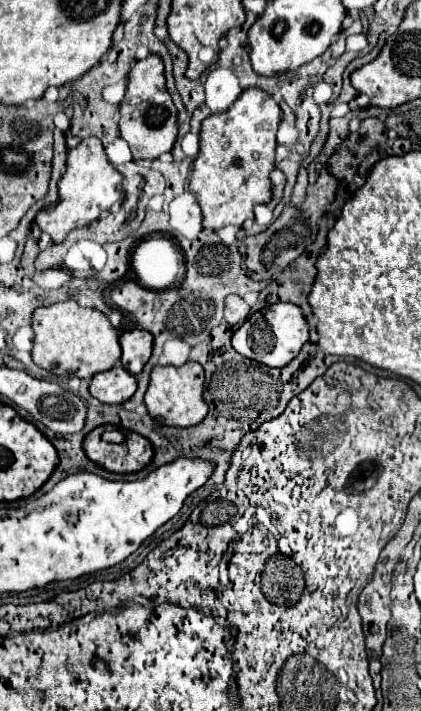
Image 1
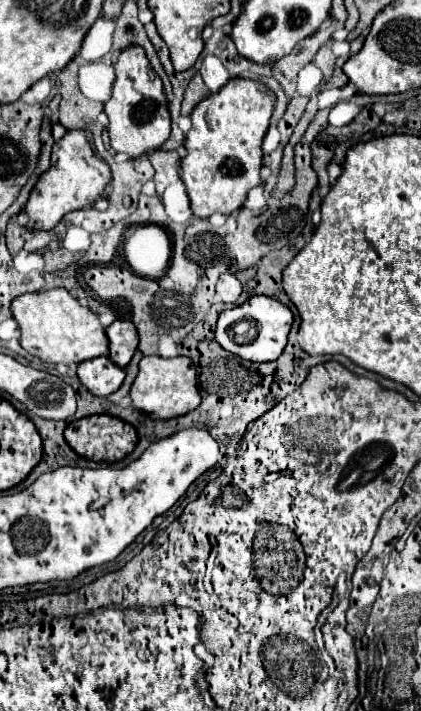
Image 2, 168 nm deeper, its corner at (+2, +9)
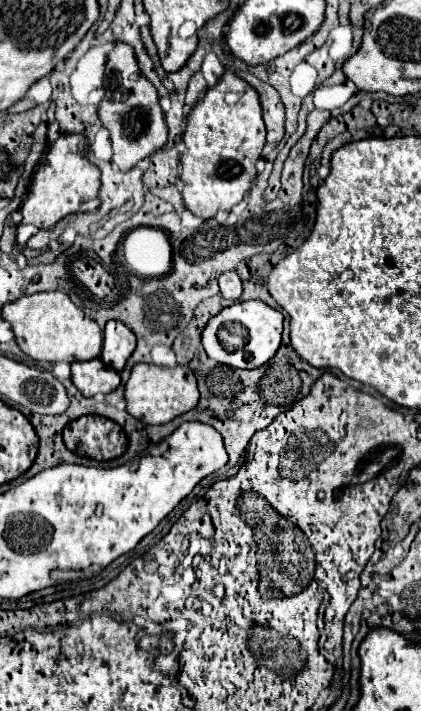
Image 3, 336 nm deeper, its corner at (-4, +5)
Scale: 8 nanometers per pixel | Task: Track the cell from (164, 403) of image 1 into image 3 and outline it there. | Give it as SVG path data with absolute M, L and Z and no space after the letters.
M135 364L125 386L125 400L127 412L137 420L145 424L165 424L199 404L199 388L193 370L187 366L167 368L157 364Z

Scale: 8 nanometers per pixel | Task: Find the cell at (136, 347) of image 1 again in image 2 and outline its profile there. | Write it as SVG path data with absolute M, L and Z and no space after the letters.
M115 320L111 326L105 328L105 334L109 340L109 358L117 366L125 368L139 344L137 328L133 328L133 322L129 320Z

